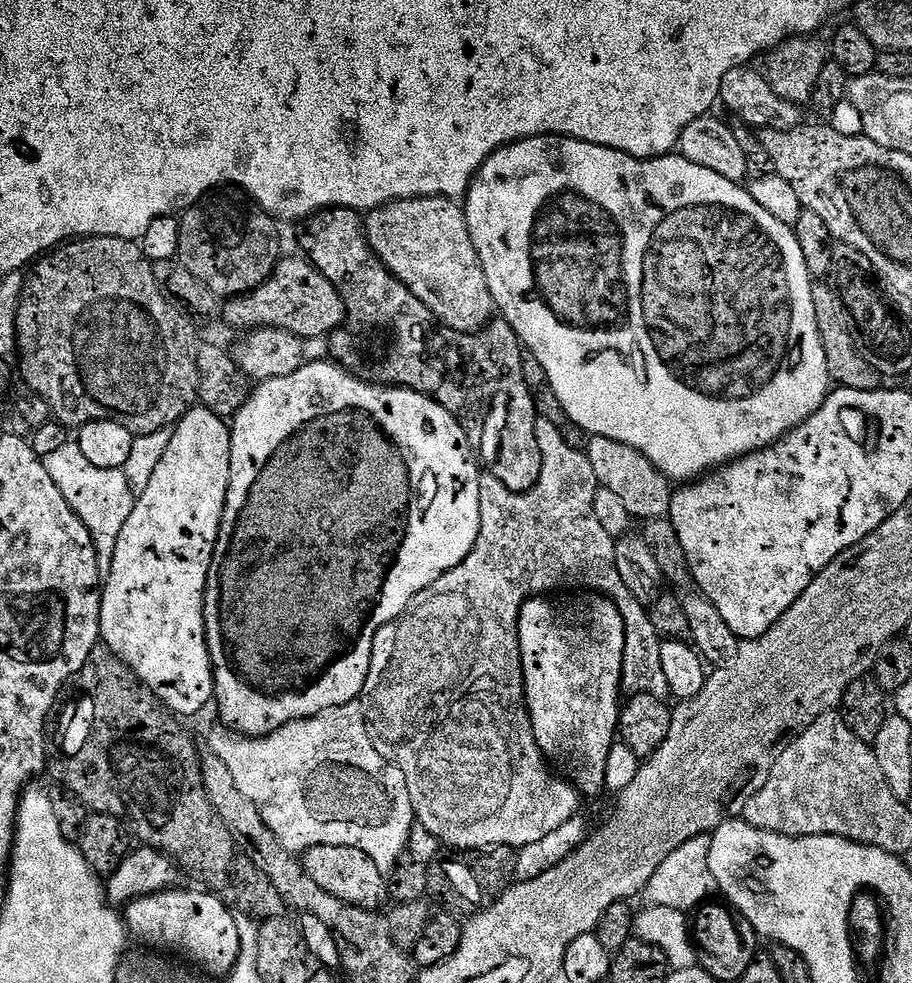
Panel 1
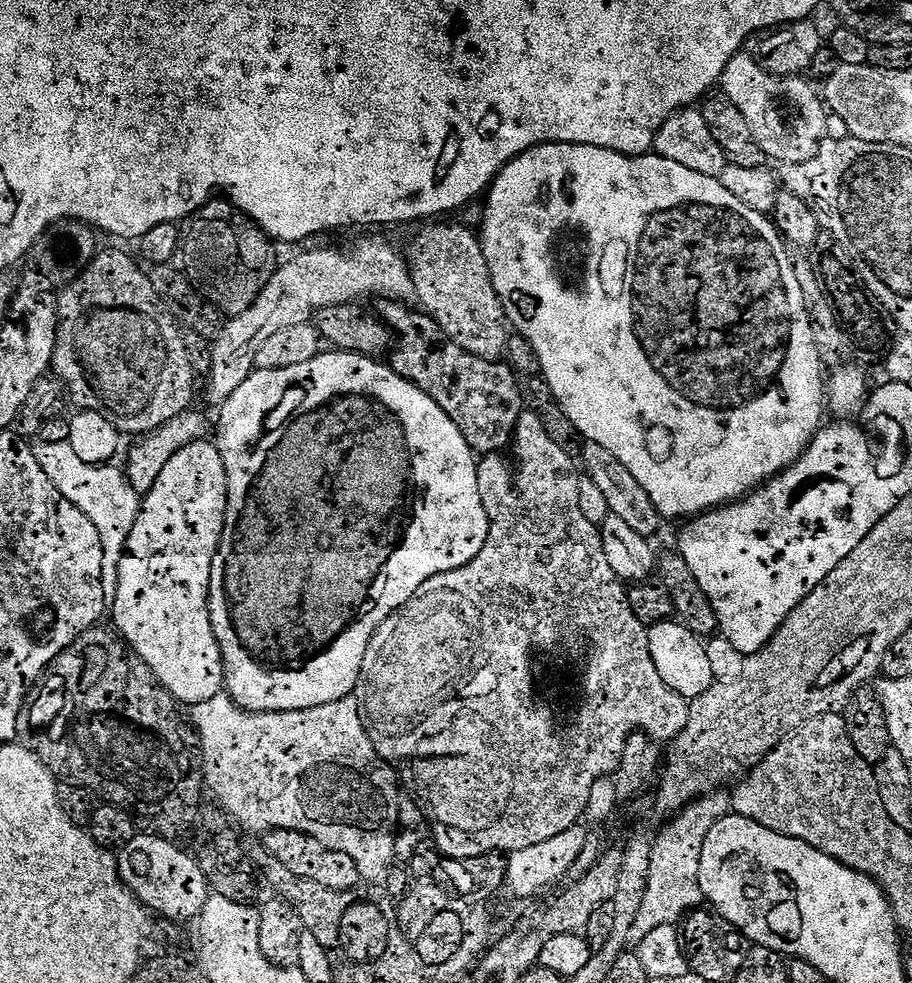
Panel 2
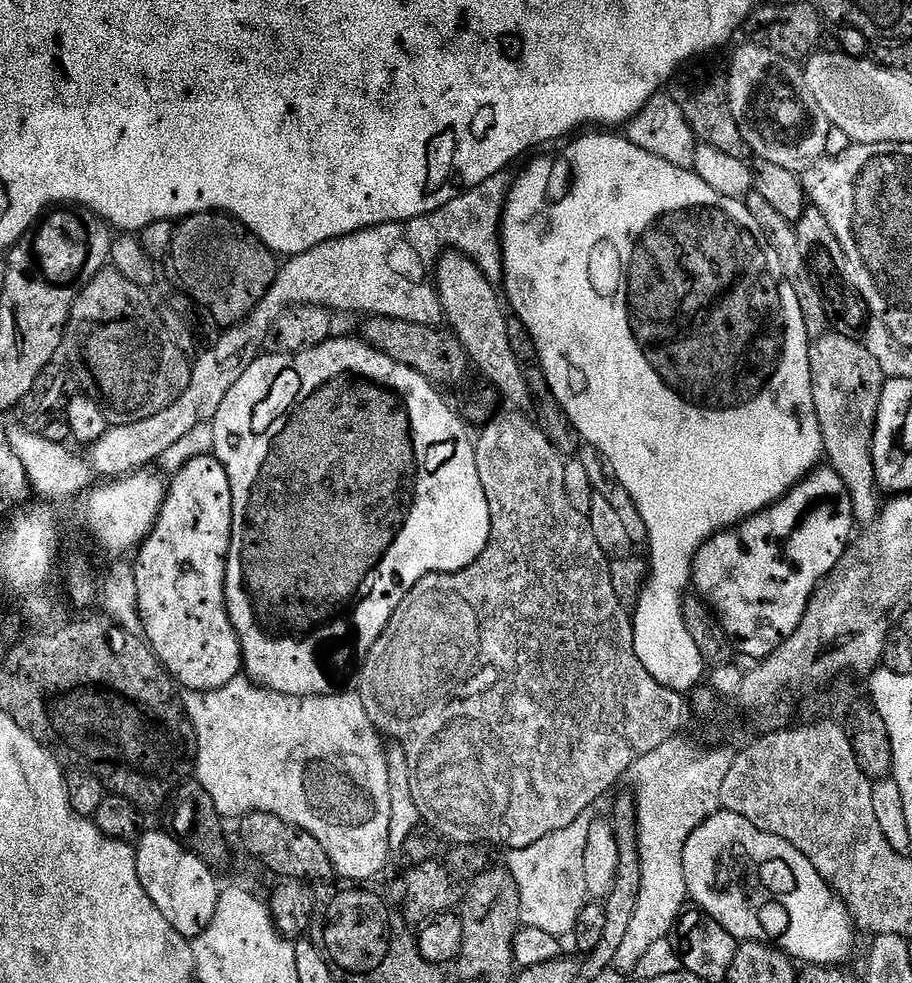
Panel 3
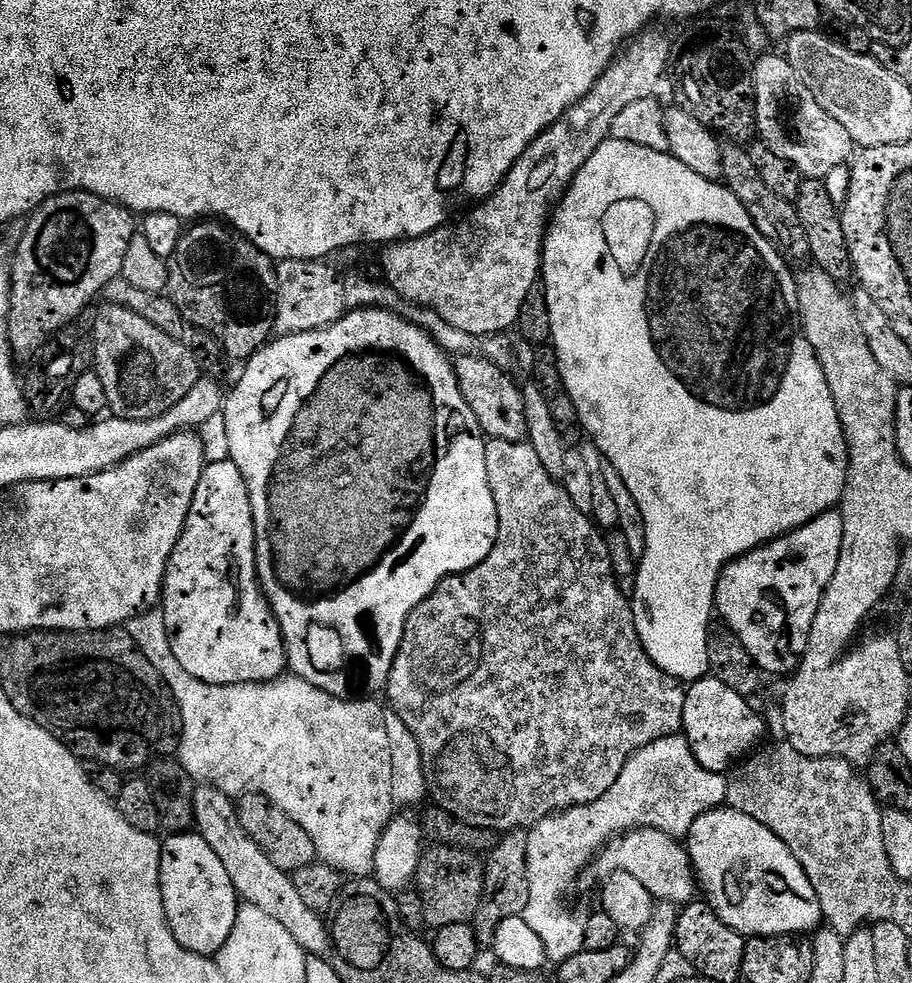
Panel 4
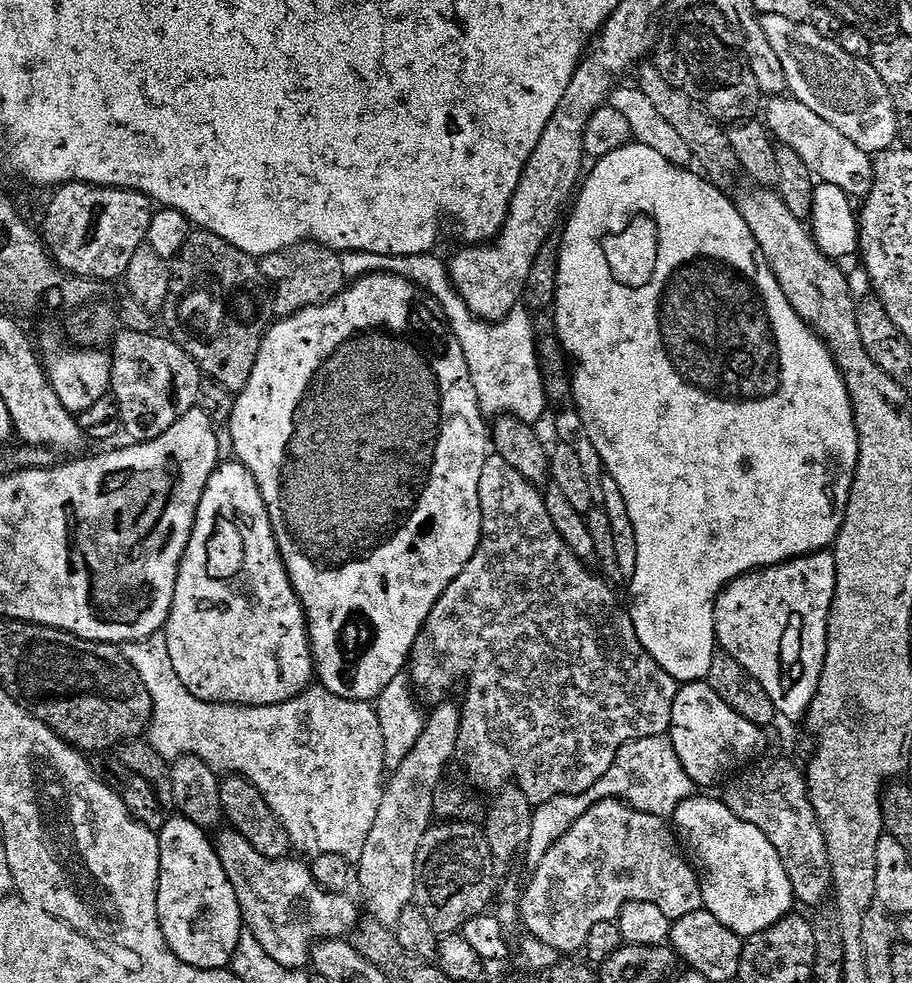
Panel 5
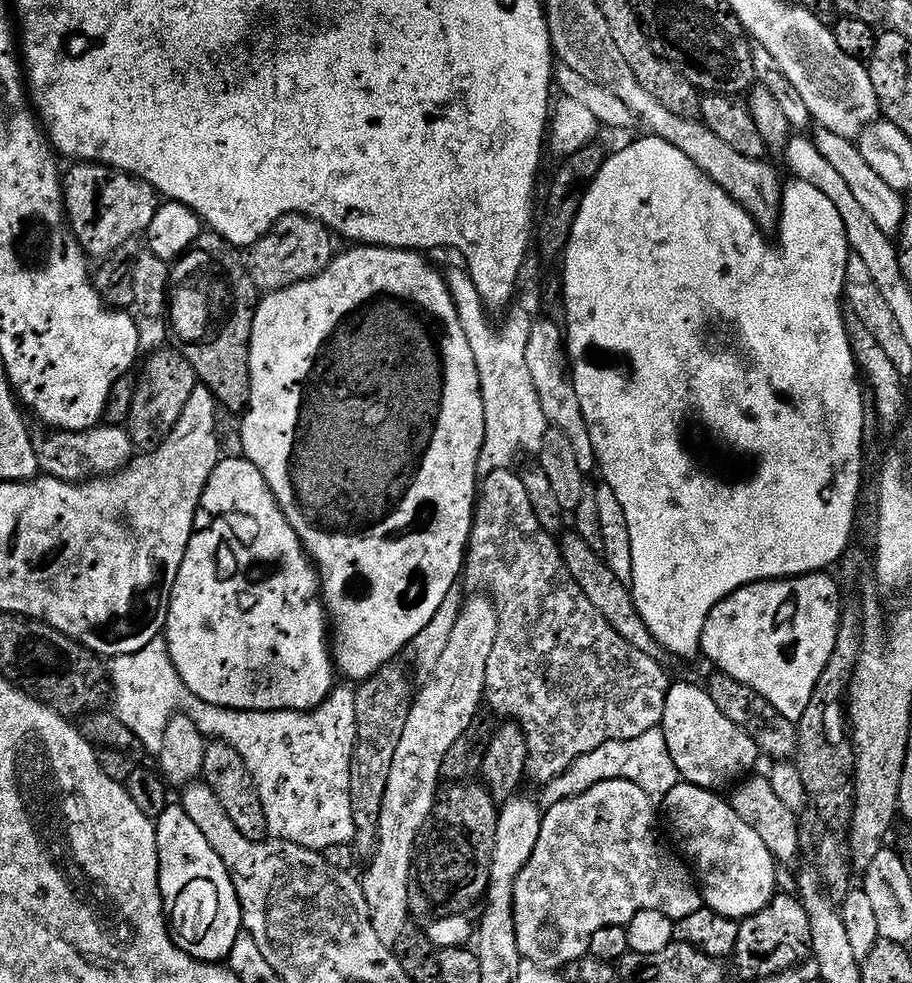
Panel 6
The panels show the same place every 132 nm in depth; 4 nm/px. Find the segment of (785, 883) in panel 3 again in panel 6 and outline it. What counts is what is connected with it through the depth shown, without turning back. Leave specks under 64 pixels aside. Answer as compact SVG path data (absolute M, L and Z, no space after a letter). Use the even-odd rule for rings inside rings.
M679 782L662 799L662 816L668 819L666 832L670 840L672 835L671 843L679 849L683 859L694 866L707 907L726 918L743 922L758 914L758 910L765 908L777 895L776 857L766 842L762 842L758 830L750 827L725 797L723 800L715 791Z

